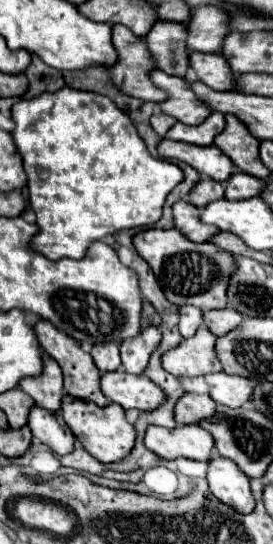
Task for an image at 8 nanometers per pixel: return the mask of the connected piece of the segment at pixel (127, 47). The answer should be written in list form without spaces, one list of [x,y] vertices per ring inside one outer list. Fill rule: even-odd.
[[[115,24],[113,46],[119,54],[119,60],[107,70],[111,72],[111,78],[115,78],[115,84],[125,94],[147,102],[167,100],[167,92],[159,90],[149,78],[149,72],[155,70],[157,64],[147,48],[147,42],[127,30],[123,24]]]

